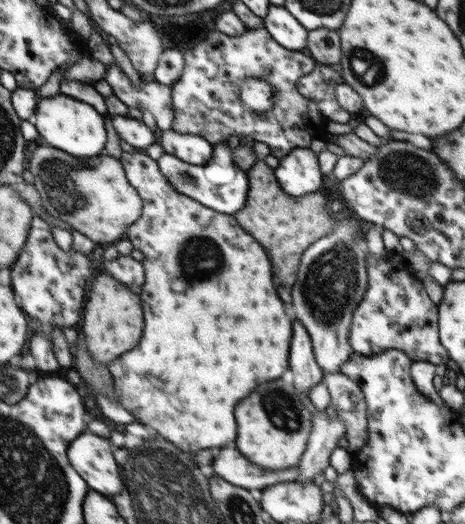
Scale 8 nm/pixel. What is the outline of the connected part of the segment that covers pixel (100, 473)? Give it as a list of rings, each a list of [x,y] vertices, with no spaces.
[[[86,430],[72,440],[67,451],[72,468],[87,482],[90,489],[100,492],[105,497],[120,494],[123,491],[122,488],[124,488],[120,469],[117,467],[111,450],[112,447],[110,440]]]

